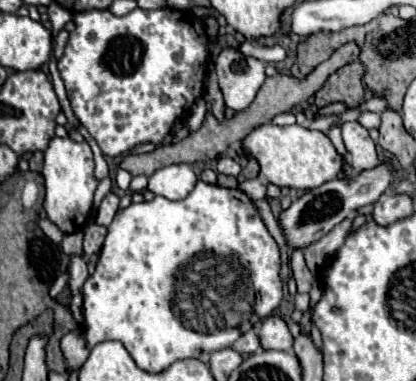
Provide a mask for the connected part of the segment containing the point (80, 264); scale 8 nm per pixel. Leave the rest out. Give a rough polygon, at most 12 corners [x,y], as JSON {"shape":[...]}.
{"shape":[[71,256],[69,294],[81,292],[87,280],[87,260]]}

